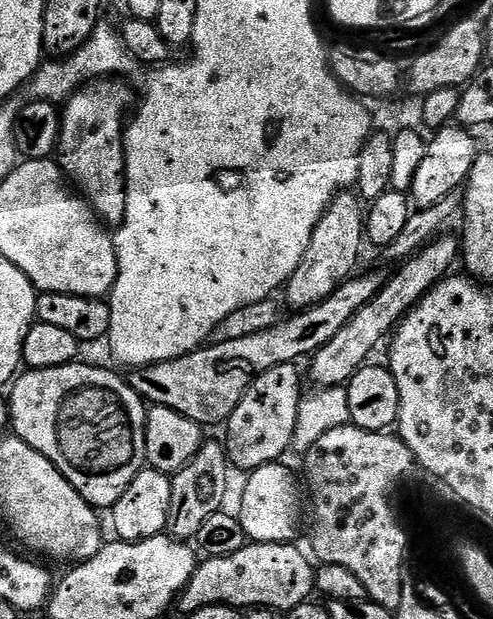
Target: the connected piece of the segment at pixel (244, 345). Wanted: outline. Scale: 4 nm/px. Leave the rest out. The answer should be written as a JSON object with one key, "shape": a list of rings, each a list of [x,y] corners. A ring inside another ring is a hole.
{"shape":[[[385,272],[366,273],[363,277],[358,276],[353,276],[349,281],[345,281],[331,297],[324,299],[319,305],[295,312],[290,315],[294,317],[288,318],[287,321],[286,318],[279,320],[278,324],[273,325],[271,329],[265,329],[256,335],[248,335],[244,339],[207,343],[201,349],[193,349],[191,353],[183,357],[147,365],[145,369],[134,369],[131,377],[128,377],[128,384],[140,394],[143,402],[149,403],[151,406],[168,407],[203,427],[223,424],[230,418],[232,411],[236,411],[244,391],[254,378],[264,371],[268,371],[268,367],[276,367],[280,363],[292,365],[301,362],[301,357],[309,358],[320,347],[324,347],[324,343],[328,343],[328,339],[336,339],[336,334],[344,328],[344,323],[348,323],[348,319],[352,319],[352,315],[356,315],[356,311],[360,311],[360,307],[368,304],[386,286],[387,274]]]}

